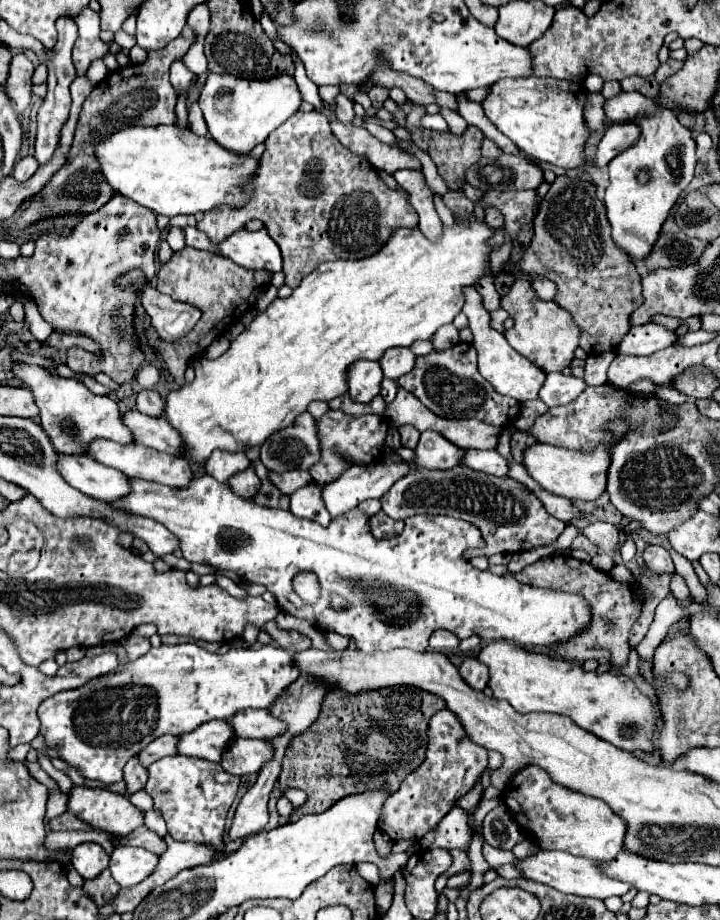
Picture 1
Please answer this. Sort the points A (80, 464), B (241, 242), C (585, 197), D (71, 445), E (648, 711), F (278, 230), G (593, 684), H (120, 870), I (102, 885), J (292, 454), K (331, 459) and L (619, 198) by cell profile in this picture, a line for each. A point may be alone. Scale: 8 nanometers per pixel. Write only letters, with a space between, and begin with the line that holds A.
A
B
C
D
E G
F
H
I
J
K
L

